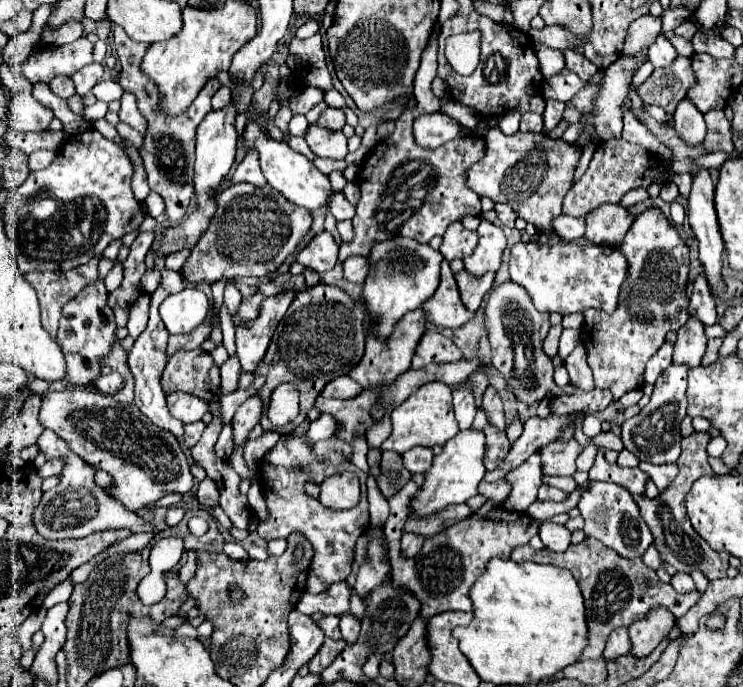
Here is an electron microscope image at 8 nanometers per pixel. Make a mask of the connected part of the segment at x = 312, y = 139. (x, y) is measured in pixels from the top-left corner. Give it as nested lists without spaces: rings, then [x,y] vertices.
[[[310,124],[304,140],[308,142],[308,146],[316,156],[342,160],[348,154],[348,146],[346,146],[348,138],[342,132],[332,132],[332,130],[328,132],[316,124]]]

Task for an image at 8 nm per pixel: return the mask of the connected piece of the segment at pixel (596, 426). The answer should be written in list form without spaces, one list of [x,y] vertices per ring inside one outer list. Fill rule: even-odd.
[[[588,414],[582,422],[582,432],[588,436],[588,438],[594,438],[596,434],[600,434],[600,420],[592,414]]]

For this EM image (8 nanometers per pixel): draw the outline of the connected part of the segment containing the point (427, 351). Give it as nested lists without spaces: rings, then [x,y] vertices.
[[[426,330],[416,346],[412,368],[420,370],[430,362],[456,362],[460,358],[462,358],[462,352],[450,338],[442,336],[442,332]]]

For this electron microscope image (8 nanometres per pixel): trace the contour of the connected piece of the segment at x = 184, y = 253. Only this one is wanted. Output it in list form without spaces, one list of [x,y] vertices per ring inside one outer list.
[[[180,250],[180,252],[176,252],[176,254],[172,254],[172,256],[166,258],[164,268],[170,268],[170,270],[180,272],[182,266],[184,266],[184,262],[188,260],[188,256],[190,256],[190,250]]]

